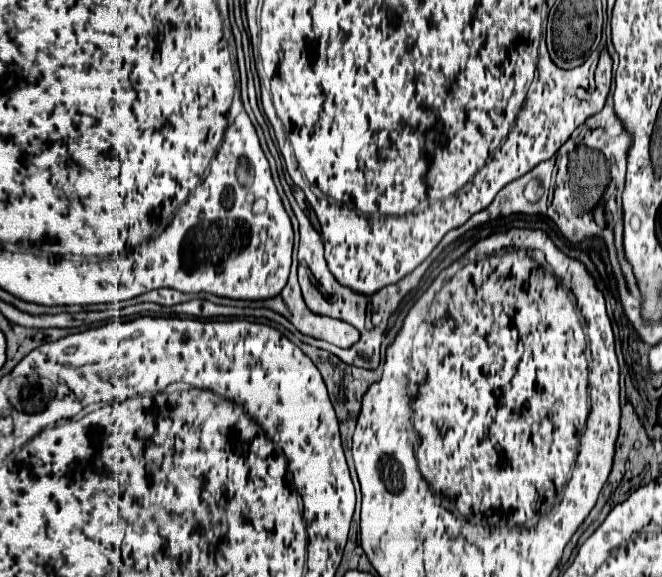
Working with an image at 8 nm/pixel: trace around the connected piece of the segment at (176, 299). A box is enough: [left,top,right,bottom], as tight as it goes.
[137,288,189,306]

